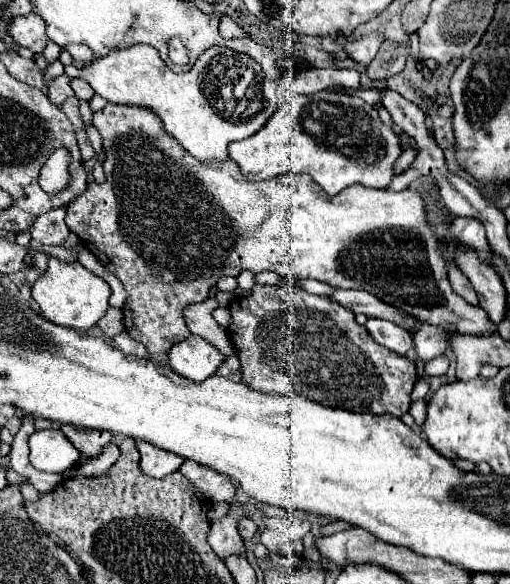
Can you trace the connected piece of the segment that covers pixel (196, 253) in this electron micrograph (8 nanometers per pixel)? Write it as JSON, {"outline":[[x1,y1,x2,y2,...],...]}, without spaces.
{"outline":[[108,103,102,111,94,113,92,117,92,125,100,131,102,135,102,143,104,143,104,151,106,151,106,159,104,159,104,175,106,181,104,183,96,183,96,185,88,185,86,191,76,197,70,205,68,205,68,217,66,217,66,225,72,233,76,233,80,237,80,241,84,243,84,247,94,253,100,263,110,269,110,273,114,273,124,289,128,291,126,297,126,305,124,305,124,315,126,315,126,331,130,333,132,339,140,341,148,353,168,353,168,349,178,343,184,341,186,337,190,337,190,331,184,323,182,317,182,309,190,303,200,303,208,299,210,289,218,283,220,277,238,277,242,271,252,271,252,273,262,273,262,271,274,271,280,277,296,277,296,279,316,279,322,283,328,283,332,287,340,287,340,289,364,289,372,295,376,295,380,301,394,305,398,309,402,309,404,313,412,313,416,319,430,323,430,325,446,325,446,327,454,327,456,333,460,335,492,335,492,327,494,323,490,321,488,313,482,307,474,307,470,303,466,303,458,293,452,291,448,277,446,277,446,267,442,265,442,255,436,249,436,235,434,231,426,225,426,217,424,217,424,197,420,193,414,191,400,191,400,193,392,193,392,191,384,191,384,189,370,189,364,185,350,185,346,187,342,193,330,197,326,195,318,183,310,177,310,175,284,175,284,177,274,177,274,179,266,179,266,181,256,181,250,183,242,177,238,165,234,165,234,161,198,161,196,157,192,157,184,147,180,147,174,139,170,139,160,125,160,119,154,117,152,111,142,109,142,107,128,107,128,105,114,105]]}

